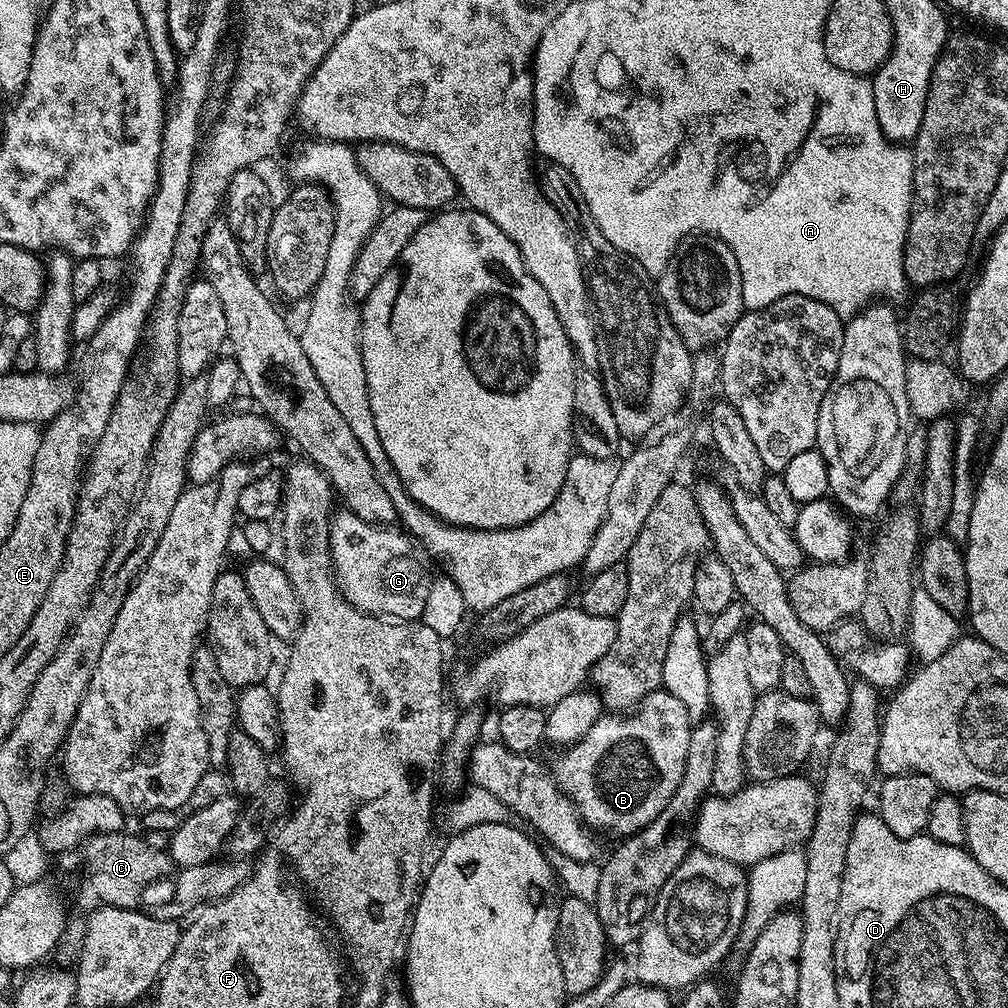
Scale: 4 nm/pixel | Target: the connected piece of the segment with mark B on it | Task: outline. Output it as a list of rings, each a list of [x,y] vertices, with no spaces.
[[[665,690],[651,692],[644,697],[638,710],[601,715],[581,740],[565,747],[554,767],[556,784],[570,797],[577,814],[589,828],[597,833],[609,832],[612,836],[620,836],[616,838],[627,838],[645,828],[666,802],[670,802],[674,790],[678,790],[678,782],[682,782],[686,770],[692,726],[686,707],[678,698]]]

